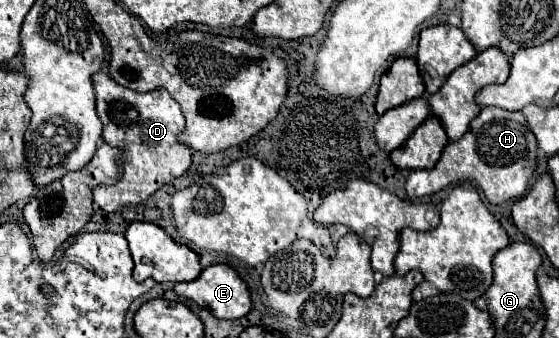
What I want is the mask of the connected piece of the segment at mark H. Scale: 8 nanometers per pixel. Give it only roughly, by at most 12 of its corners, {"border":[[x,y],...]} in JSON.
{"border":[[485,107],[407,197],[475,179],[491,205],[525,195],[537,141],[523,113]]}

